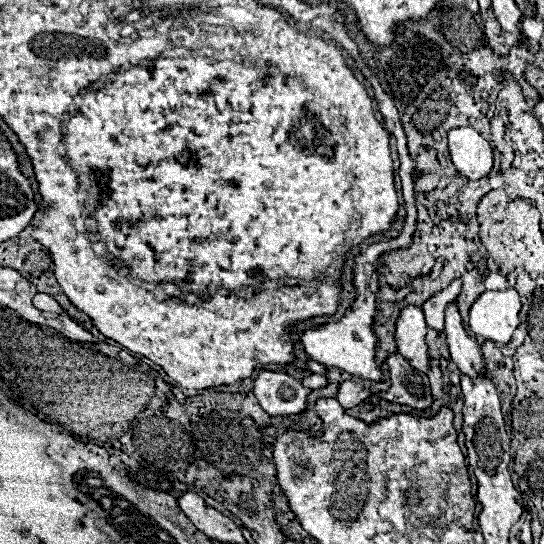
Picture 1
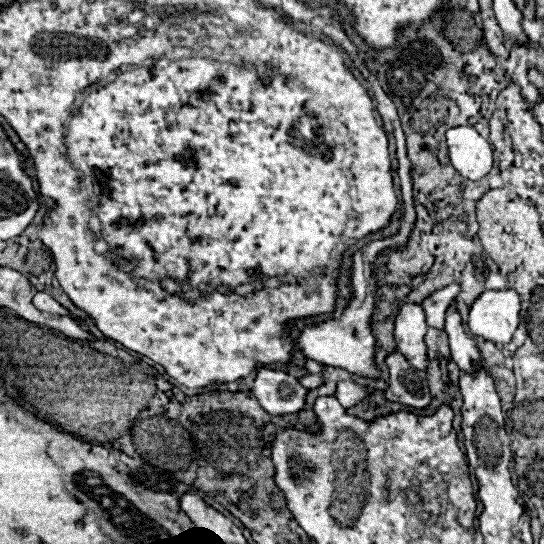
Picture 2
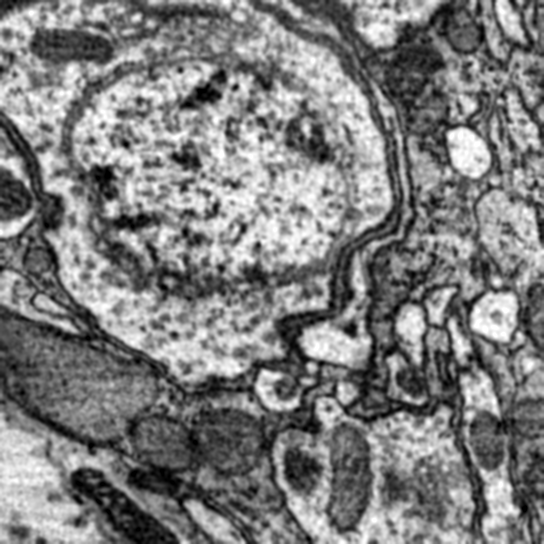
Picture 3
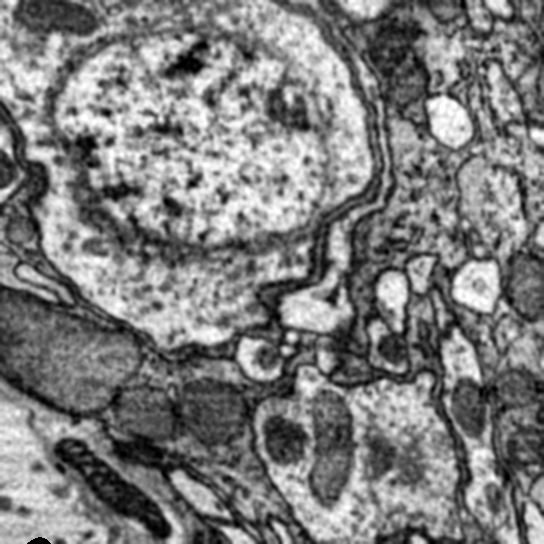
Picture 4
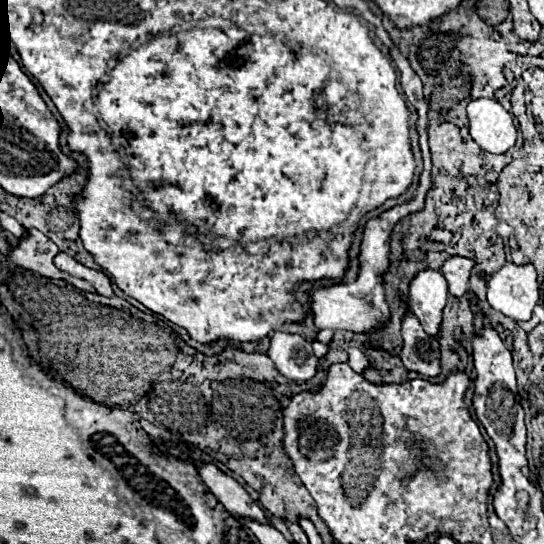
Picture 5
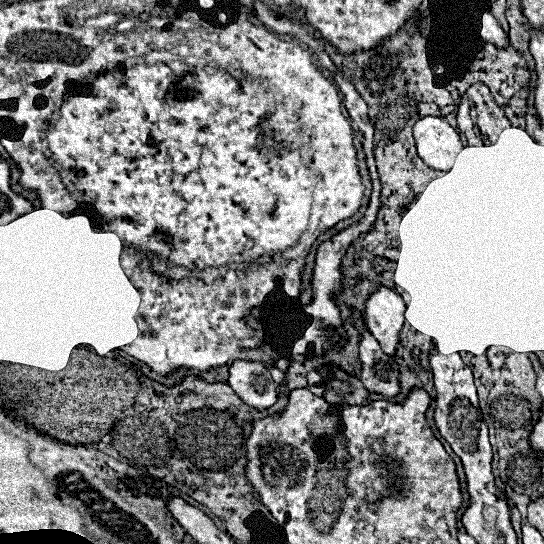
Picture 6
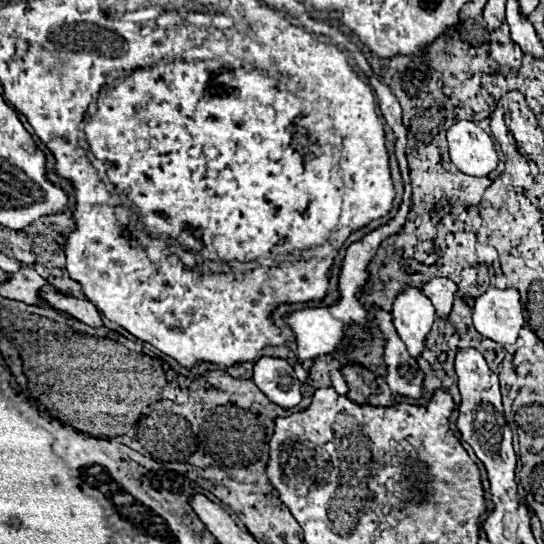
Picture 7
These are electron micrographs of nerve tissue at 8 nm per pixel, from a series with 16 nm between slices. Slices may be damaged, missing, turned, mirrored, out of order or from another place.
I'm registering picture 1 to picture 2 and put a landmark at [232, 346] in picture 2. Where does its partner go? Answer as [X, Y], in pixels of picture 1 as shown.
[232, 346]

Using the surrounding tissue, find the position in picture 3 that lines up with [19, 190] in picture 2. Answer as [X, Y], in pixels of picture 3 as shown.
[19, 190]

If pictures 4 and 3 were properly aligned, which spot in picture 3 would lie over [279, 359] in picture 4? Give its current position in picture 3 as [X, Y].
[297, 389]

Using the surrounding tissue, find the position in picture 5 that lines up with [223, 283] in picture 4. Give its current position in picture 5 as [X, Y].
[261, 279]

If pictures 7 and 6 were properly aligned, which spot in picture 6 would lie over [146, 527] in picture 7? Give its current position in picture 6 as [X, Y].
[126, 533]

